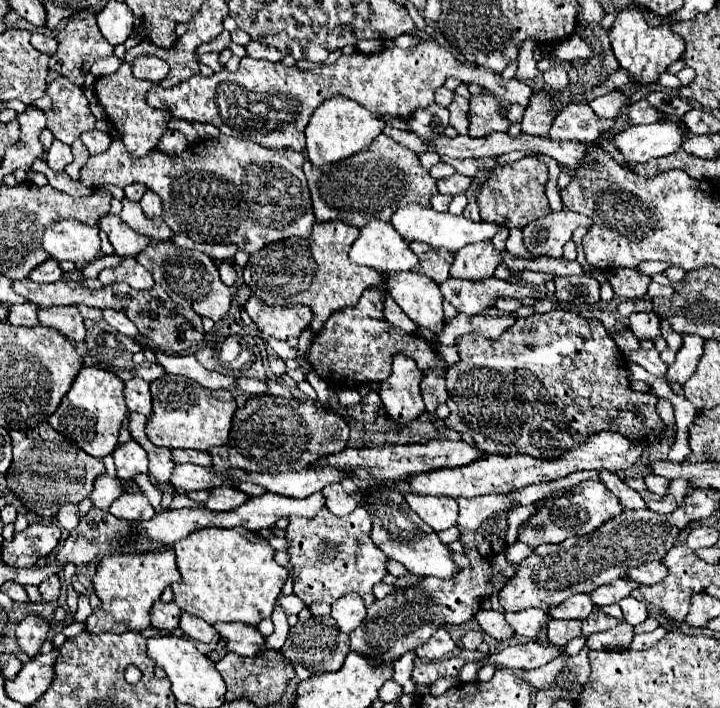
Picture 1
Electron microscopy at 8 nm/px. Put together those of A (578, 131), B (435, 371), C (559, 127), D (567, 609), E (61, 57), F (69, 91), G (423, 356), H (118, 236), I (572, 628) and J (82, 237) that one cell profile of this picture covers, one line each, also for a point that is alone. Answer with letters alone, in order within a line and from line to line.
A C
B G
D
E
F
H
I
J

